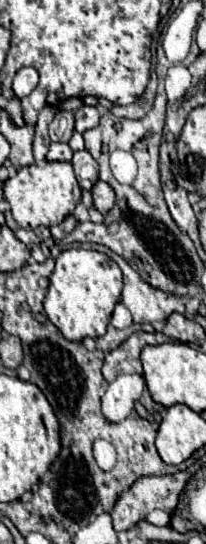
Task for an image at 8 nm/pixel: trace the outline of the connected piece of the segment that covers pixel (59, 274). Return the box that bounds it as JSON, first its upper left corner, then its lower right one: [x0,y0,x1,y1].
[44,248,122,342]

